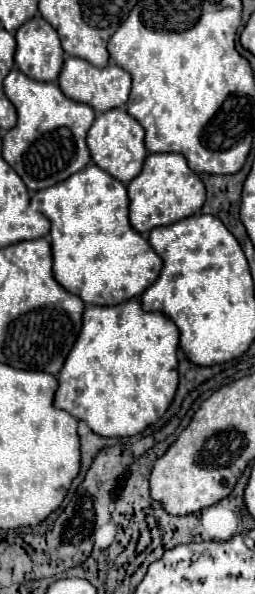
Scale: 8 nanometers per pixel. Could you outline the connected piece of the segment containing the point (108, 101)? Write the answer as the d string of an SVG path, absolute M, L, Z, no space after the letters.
M68 57L64 61L62 73L58 77L58 85L60 85L62 93L66 97L70 97L72 101L90 105L96 113L104 113L104 111L122 107L126 103L126 99L128 99L126 93L130 93L130 75L122 67L118 67L118 65L108 65L104 69L98 69L98 67L90 65L84 59Z

